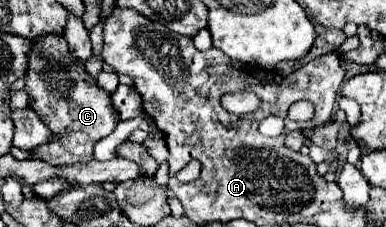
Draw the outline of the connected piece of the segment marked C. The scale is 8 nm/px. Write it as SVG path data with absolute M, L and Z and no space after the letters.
M49 35L41 43L33 43L29 57L29 71L25 75L25 91L33 97L31 107L53 127L53 131L65 131L61 139L47 143L47 147L37 147L31 151L35 159L45 159L53 165L73 165L87 163L93 159L93 145L107 137L117 127L117 111L113 109L111 95L97 87L97 81L85 71L83 63L77 63L69 55L67 43L59 35Z

